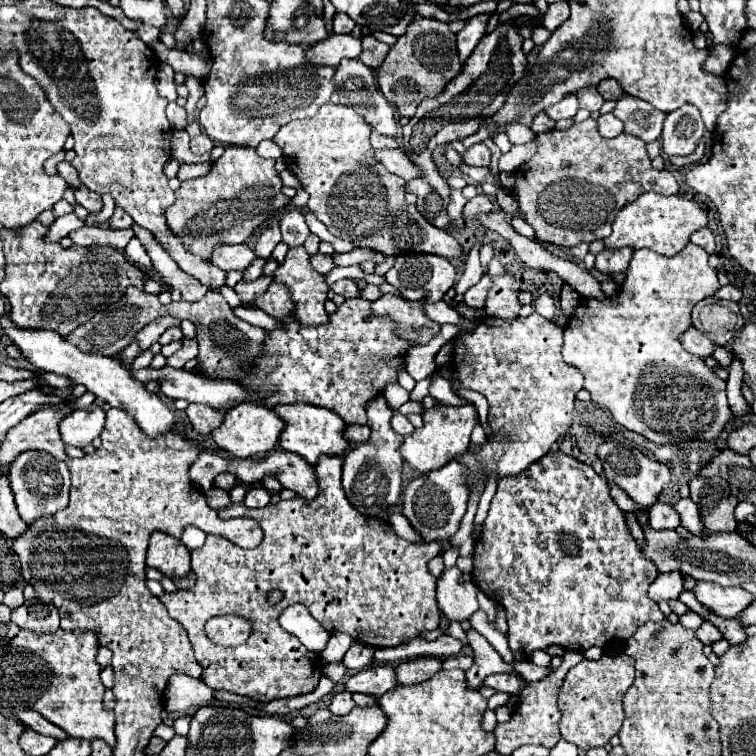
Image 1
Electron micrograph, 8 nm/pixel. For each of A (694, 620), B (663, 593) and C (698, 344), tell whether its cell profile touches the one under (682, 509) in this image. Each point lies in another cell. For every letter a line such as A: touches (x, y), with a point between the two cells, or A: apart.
A: apart
B: apart
C: apart

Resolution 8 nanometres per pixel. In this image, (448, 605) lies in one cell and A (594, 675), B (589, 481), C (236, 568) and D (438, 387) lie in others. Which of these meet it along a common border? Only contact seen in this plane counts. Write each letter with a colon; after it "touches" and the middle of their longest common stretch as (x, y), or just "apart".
A: apart
B: touches (474, 583)
C: touches (435, 596)
D: apart

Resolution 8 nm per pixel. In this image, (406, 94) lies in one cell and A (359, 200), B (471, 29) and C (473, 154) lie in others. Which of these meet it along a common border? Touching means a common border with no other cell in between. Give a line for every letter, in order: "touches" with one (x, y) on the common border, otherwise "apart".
A: apart
B: touches (457, 49)
C: apart

